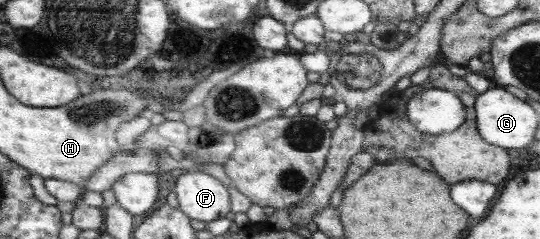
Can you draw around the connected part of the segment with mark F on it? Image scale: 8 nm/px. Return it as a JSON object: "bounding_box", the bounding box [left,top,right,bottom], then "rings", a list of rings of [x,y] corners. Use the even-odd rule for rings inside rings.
{"bounding_box":[175,168,231,222],"rings":[[[188,168],[188,172],[180,176],[177,180],[175,194],[179,202],[179,207],[194,220],[202,222],[212,222],[226,218],[231,211],[231,193],[228,187],[224,186],[220,179],[210,175],[209,170],[195,170]]]}

